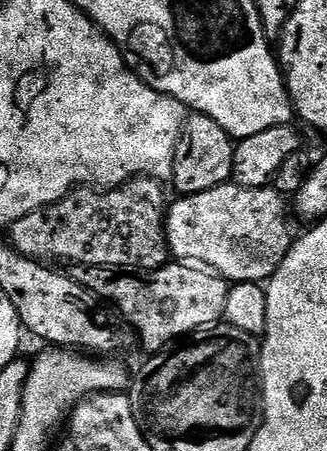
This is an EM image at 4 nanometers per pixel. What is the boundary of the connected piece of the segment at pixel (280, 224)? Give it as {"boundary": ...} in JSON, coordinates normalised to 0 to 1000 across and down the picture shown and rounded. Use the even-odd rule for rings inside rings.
{"boundary":[[[706,401],[661,419],[636,419],[636,428],[560,432],[535,443],[535,450],[529,443],[517,452],[508,472],[508,539],[520,545],[523,568],[584,588],[615,588],[654,608],[676,610],[706,632],[810,630],[844,605],[844,596],[875,574],[887,545],[899,541],[905,510],[899,512],[890,452],[878,435],[841,424],[835,412],[771,419]]]}

